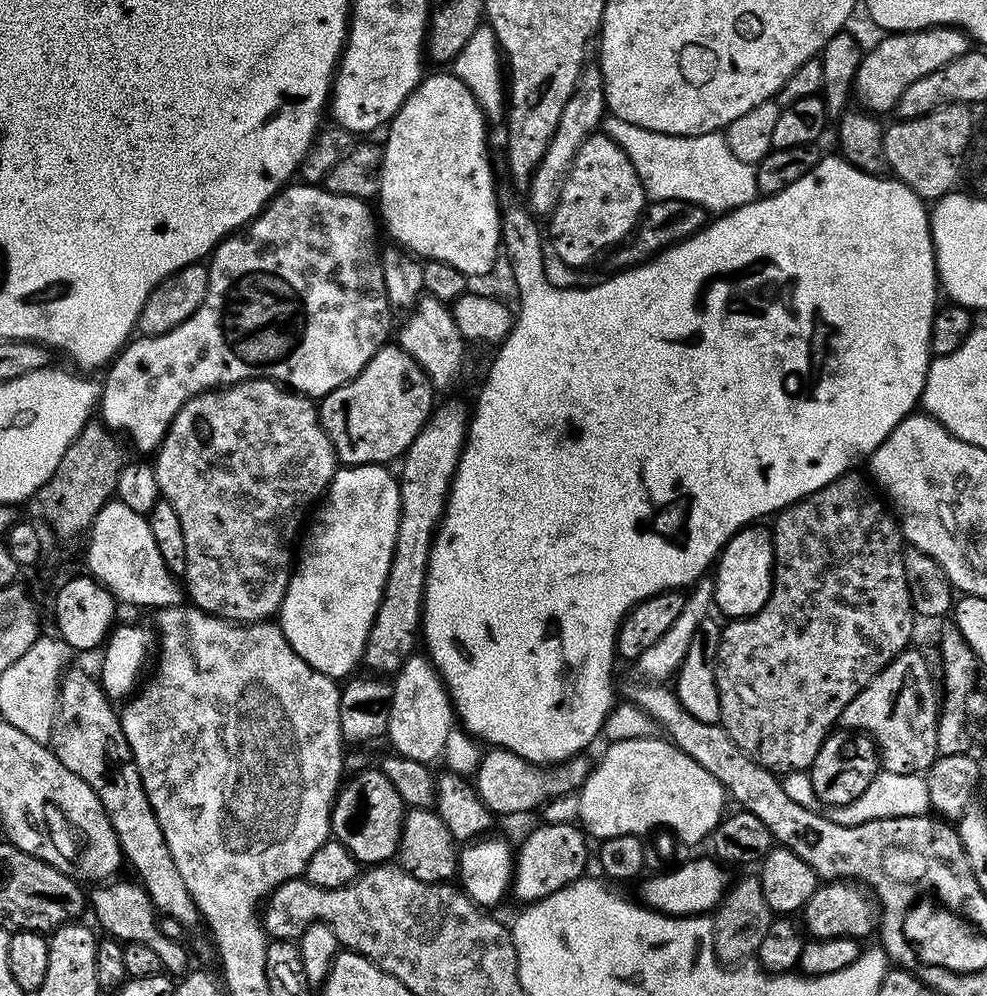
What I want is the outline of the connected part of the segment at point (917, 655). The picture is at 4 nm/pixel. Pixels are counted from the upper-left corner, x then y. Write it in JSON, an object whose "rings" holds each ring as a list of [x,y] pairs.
{"rings":[[[905,650],[881,670],[865,688],[863,688],[842,710],[839,727],[853,732],[864,732],[875,742],[876,751],[880,753],[883,771],[890,774],[924,774],[938,757],[938,722],[941,697],[938,695],[938,684],[932,681],[932,672],[928,669],[928,660],[920,652]]]}

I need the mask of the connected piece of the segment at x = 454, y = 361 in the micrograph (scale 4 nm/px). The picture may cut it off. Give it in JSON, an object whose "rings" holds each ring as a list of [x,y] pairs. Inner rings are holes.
{"rings":[[[423,295],[420,301],[403,317],[404,325],[397,327],[394,332],[395,343],[400,345],[432,381],[433,389],[448,388],[460,376],[464,368],[464,335],[452,317],[451,307],[445,301],[430,295]]]}

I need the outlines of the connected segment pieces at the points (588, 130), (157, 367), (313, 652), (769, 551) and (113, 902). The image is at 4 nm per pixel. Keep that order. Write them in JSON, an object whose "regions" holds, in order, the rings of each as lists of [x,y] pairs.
{"regions":[[[[585,63],[574,86],[574,94],[570,94],[570,102],[566,102],[566,106],[562,109],[562,118],[558,118],[558,130],[554,130],[554,138],[550,138],[550,146],[546,154],[528,182],[527,203],[533,213],[551,213],[552,207],[556,205],[556,200],[560,196],[560,185],[564,183],[564,177],[568,174],[568,167],[572,164],[574,154],[578,154],[584,139],[593,135],[601,127],[607,106],[604,75],[600,72],[599,63]]],[[[292,182],[280,189],[258,215],[251,224],[240,229],[239,232],[234,232],[230,236],[226,236],[221,244],[216,245],[212,251],[210,259],[207,261],[206,267],[208,269],[208,285],[206,286],[206,298],[202,298],[202,306],[198,306],[198,310],[194,310],[194,314],[190,314],[190,318],[186,318],[186,322],[182,322],[178,326],[174,326],[174,330],[170,330],[166,334],[158,334],[157,336],[141,336],[137,335],[135,338],[129,339],[128,343],[120,349],[118,355],[107,365],[106,373],[108,377],[103,377],[102,387],[100,390],[100,402],[98,405],[98,416],[105,428],[111,428],[117,433],[128,435],[127,443],[137,448],[140,452],[148,452],[148,454],[155,453],[156,449],[160,447],[164,441],[164,435],[168,432],[168,428],[174,422],[174,418],[178,414],[178,410],[182,410],[182,406],[186,406],[186,402],[190,402],[190,398],[194,398],[203,392],[211,392],[221,386],[229,384],[240,384],[243,380],[274,380],[277,384],[284,385],[285,388],[299,392],[302,396],[309,398],[323,398],[329,396],[334,390],[338,390],[338,386],[342,386],[346,382],[350,382],[350,378],[354,378],[362,370],[362,366],[366,366],[366,362],[370,362],[370,358],[374,358],[374,354],[390,340],[390,329],[393,327],[392,316],[394,317],[393,309],[388,307],[388,299],[386,298],[386,282],[382,278],[382,262],[380,261],[380,253],[382,251],[381,245],[376,245],[376,224],[378,228],[378,220],[372,212],[368,209],[369,205],[365,201],[358,198],[350,198],[349,196],[339,196],[333,192],[328,192],[323,186],[313,186],[303,182]]],[[[353,464],[351,466],[337,467],[332,481],[328,484],[328,491],[322,497],[322,503],[315,509],[316,517],[307,525],[308,537],[298,548],[298,563],[295,565],[292,577],[288,579],[288,589],[278,613],[278,623],[290,646],[314,670],[333,678],[348,678],[353,675],[352,667],[361,663],[366,646],[366,638],[370,634],[370,626],[374,622],[374,614],[378,614],[378,606],[382,598],[382,590],[386,582],[386,574],[390,570],[394,538],[398,534],[398,518],[400,517],[400,486],[395,475],[388,473],[389,469],[383,464]]],[[[749,526],[741,528],[728,540],[728,545],[720,551],[714,565],[714,579],[716,581],[717,609],[725,612],[725,617],[739,618],[752,616],[770,598],[772,589],[772,564],[774,550],[772,549],[772,533],[764,526]]],[[[116,878],[111,882],[104,882],[93,887],[96,889],[90,892],[91,914],[93,912],[96,915],[97,922],[108,931],[105,933],[111,939],[121,941],[124,944],[142,942],[146,946],[150,946],[150,950],[154,950],[154,954],[158,954],[158,962],[165,973],[176,978],[183,977],[190,968],[187,950],[178,941],[171,940],[160,929],[159,922],[161,923],[161,921],[158,919],[156,908],[142,885],[139,882],[133,882],[131,879],[129,879],[130,881],[120,879]]]]}

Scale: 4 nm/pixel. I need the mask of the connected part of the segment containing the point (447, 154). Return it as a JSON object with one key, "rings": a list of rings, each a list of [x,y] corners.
{"rings":[[[451,71],[437,72],[440,72],[437,76],[425,75],[421,79],[387,125],[388,141],[382,144],[384,161],[380,171],[378,216],[396,239],[393,241],[413,256],[421,261],[446,262],[463,276],[475,278],[486,275],[495,266],[496,255],[502,252],[498,183],[492,177],[492,164],[488,161],[489,125],[468,87]]]}

